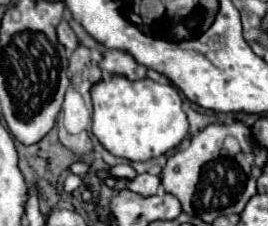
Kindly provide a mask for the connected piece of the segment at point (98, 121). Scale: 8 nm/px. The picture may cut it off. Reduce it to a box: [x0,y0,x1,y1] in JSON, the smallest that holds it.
[91,77,189,161]

